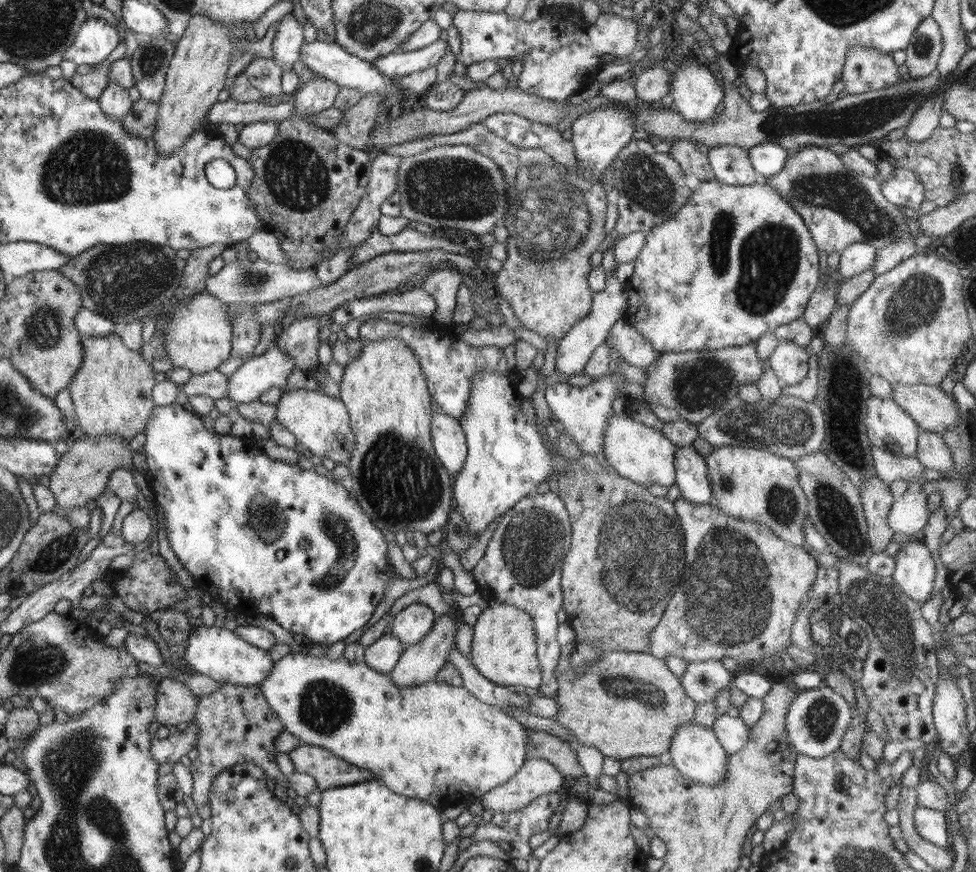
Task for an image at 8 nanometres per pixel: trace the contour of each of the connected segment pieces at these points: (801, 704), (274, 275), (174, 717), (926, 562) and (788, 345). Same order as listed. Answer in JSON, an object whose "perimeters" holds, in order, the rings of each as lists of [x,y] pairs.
{"perimeters":[[[[826,684],[818,688],[799,691],[787,712],[788,740],[797,753],[812,758],[824,758],[841,748],[846,728],[850,726],[853,717],[854,712],[845,698]]],[[[248,258],[242,261],[236,259],[234,262],[224,264],[217,274],[208,276],[205,290],[228,305],[272,303],[284,298],[290,299],[296,294],[302,294],[302,292],[312,292],[320,287],[321,283],[316,277],[316,271],[314,266],[298,270],[284,266],[284,264],[272,264],[272,262],[260,260],[260,258],[255,260]]],[[[161,678],[156,691],[154,721],[172,730],[182,722],[191,723],[196,713],[198,695],[192,694],[184,682]]],[[[905,538],[894,557],[892,579],[914,602],[924,605],[934,590],[936,567],[928,547],[915,538]]],[[[779,341],[768,362],[783,385],[794,387],[810,374],[809,355],[794,342]]]]}

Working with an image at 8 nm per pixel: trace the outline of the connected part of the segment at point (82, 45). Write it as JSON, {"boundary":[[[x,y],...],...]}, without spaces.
{"boundary":[[[90,17],[87,22],[82,24],[79,34],[76,36],[76,40],[74,40],[74,44],[66,50],[66,54],[62,56],[62,60],[71,60],[77,66],[81,64],[100,64],[100,62],[104,62],[112,54],[119,43],[118,28],[100,18]]]}

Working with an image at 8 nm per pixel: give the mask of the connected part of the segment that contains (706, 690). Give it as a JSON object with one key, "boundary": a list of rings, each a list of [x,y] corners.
{"boundary":[[[717,660],[690,662],[680,683],[697,703],[712,702],[722,689],[732,685],[733,673]]]}

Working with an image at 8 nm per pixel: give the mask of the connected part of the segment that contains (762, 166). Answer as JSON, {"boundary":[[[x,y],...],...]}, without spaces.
{"boundary":[[[774,142],[762,143],[748,149],[754,171],[770,177],[784,169],[788,155],[786,149]]]}

